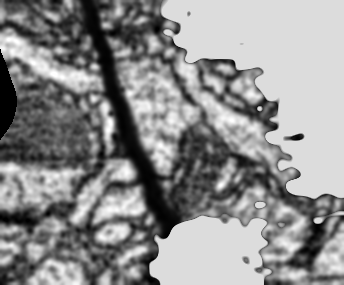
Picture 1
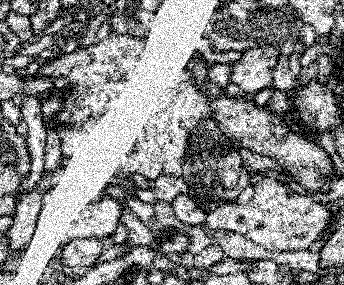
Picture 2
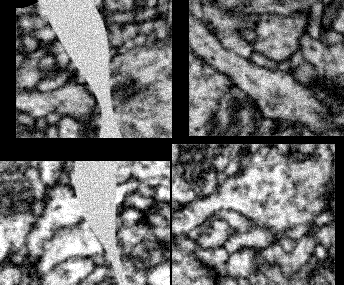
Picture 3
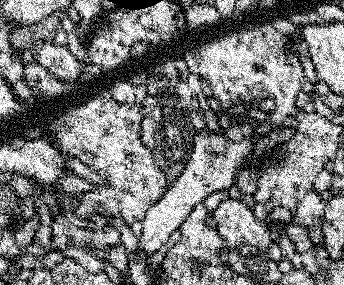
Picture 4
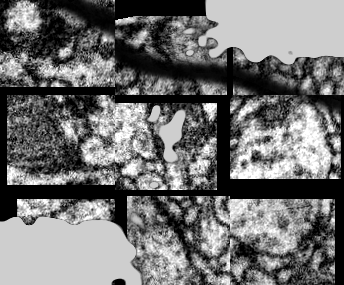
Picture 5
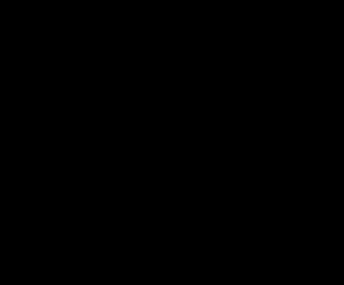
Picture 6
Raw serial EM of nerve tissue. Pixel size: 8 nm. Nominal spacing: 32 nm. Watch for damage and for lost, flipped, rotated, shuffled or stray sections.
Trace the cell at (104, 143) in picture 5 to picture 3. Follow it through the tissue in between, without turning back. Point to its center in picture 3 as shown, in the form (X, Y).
(65, 208)

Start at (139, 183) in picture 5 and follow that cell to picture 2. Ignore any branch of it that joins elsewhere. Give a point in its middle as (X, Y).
(186, 210)

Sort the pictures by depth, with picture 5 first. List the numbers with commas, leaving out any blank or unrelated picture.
5, 4, 3, 1, 2

